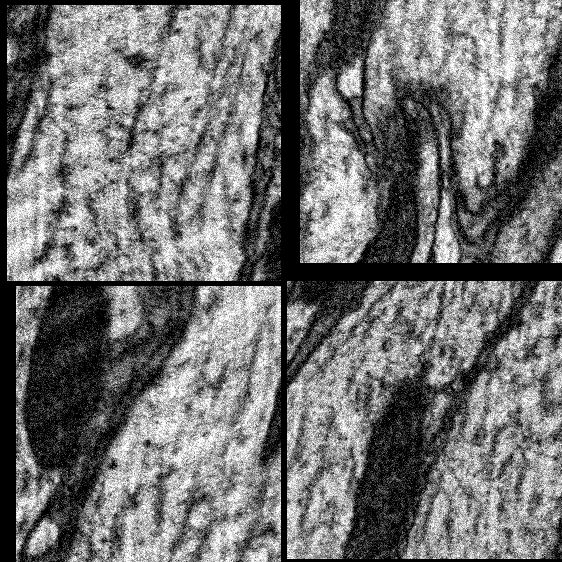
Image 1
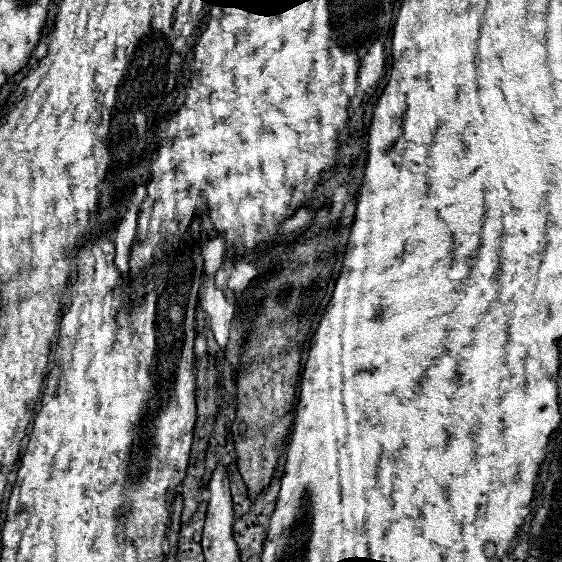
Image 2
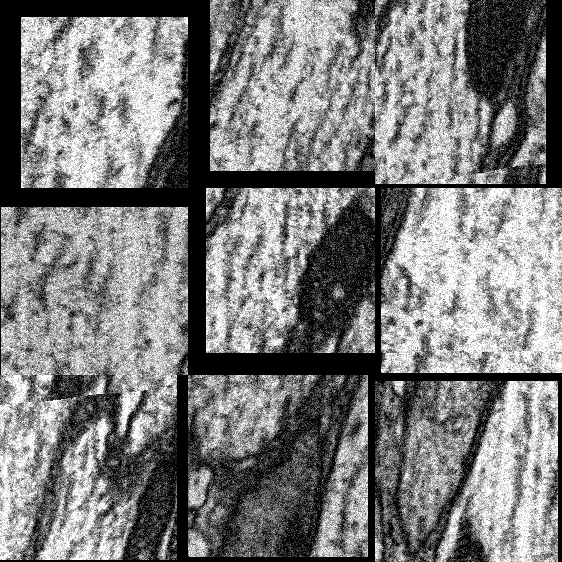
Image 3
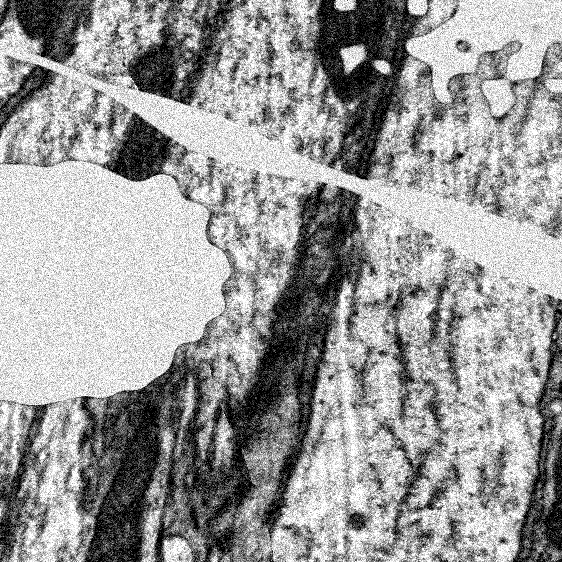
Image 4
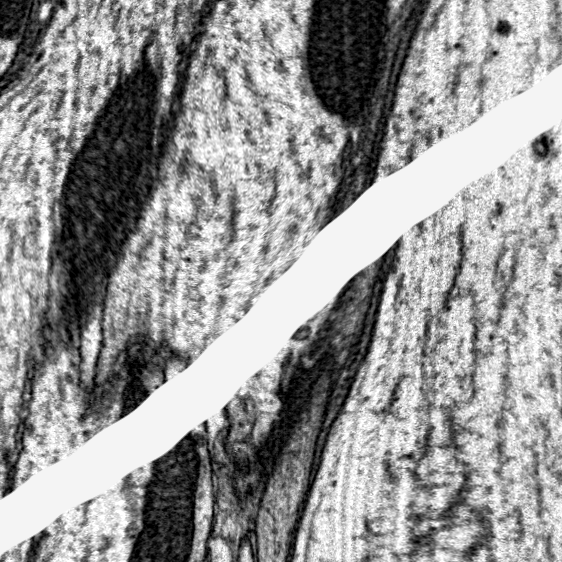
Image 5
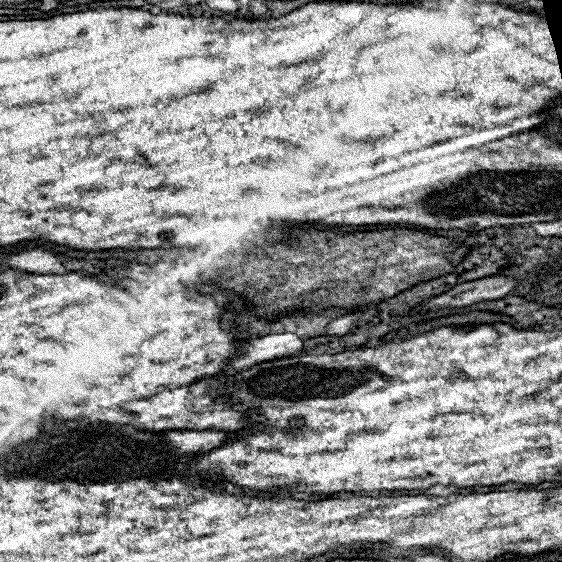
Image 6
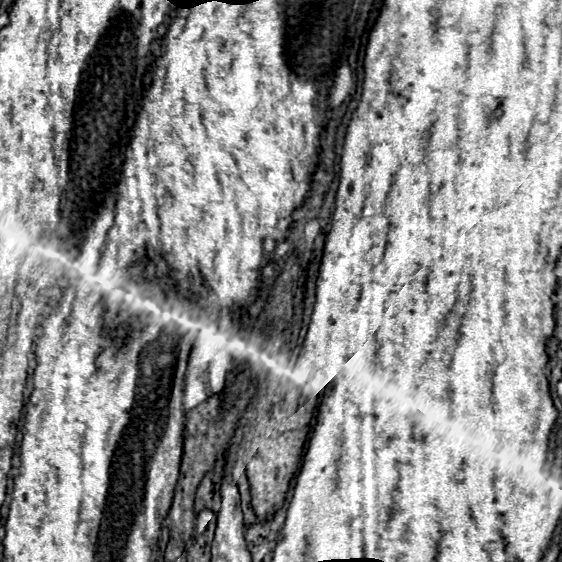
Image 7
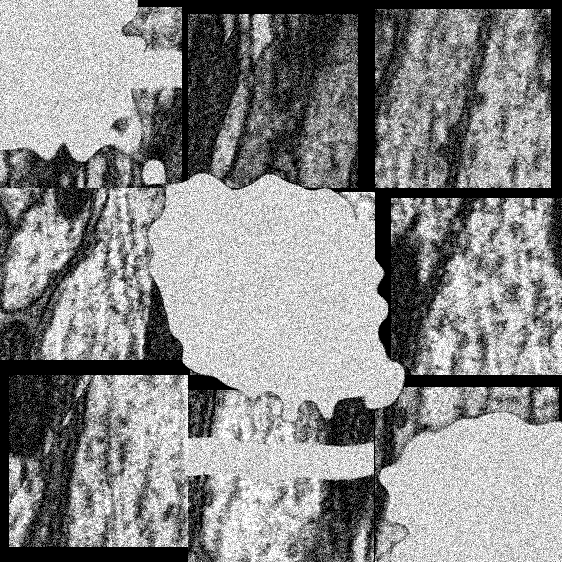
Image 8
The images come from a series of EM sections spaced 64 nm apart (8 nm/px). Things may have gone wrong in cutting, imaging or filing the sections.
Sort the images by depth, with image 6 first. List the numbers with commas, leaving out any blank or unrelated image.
6, 3, 2, 7, 8, 5, 4, 1

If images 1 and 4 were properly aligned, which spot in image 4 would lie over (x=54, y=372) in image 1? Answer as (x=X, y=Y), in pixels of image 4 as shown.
(x=345, y=20)

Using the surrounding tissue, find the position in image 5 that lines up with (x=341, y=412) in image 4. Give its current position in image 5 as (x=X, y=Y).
(x=349, y=466)

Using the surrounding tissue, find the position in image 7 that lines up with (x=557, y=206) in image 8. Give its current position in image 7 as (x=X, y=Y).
(x=284, y=2)

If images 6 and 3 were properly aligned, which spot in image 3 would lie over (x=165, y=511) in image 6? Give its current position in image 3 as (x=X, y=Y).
(x=263, y=300)

